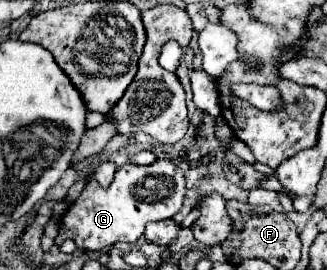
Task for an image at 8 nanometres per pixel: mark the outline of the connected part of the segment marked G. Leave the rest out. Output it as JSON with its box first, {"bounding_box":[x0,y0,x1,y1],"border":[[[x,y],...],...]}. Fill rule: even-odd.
{"bounding_box":[55,159,185,251],"border":[[[157,159],[151,165],[125,163],[117,169],[113,183],[101,189],[97,181],[89,181],[77,201],[63,213],[59,221],[59,235],[55,239],[61,245],[65,239],[73,239],[79,249],[99,251],[111,247],[117,241],[137,241],[145,225],[151,221],[171,219],[183,205],[185,197],[185,175],[175,161]]]}

